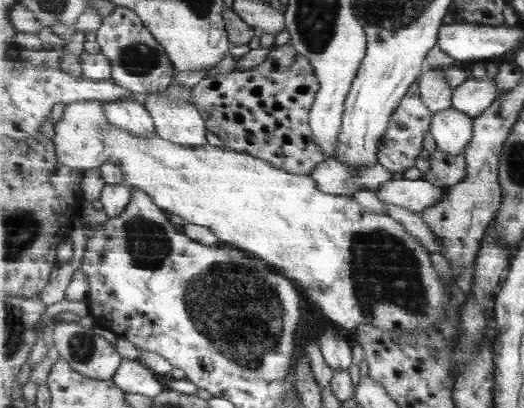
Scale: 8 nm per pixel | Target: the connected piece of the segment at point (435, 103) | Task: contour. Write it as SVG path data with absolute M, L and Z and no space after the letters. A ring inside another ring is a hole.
M426 68L419 79L422 101L433 114L452 108L453 86L442 71Z

